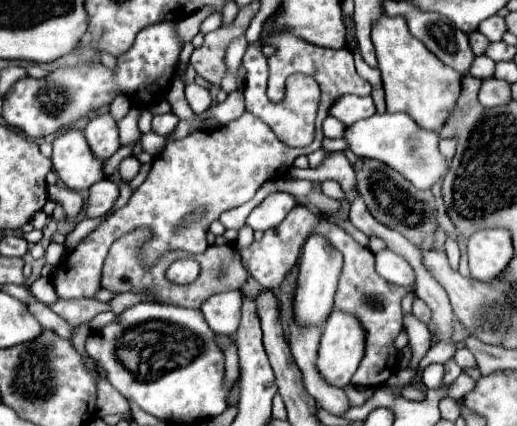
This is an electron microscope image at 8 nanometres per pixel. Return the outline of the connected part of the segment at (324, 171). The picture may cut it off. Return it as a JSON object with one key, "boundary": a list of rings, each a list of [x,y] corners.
{"boundary":[[[343,151],[327,153],[317,169],[313,169],[313,167],[307,167],[307,169],[293,167],[289,175],[297,177],[297,179],[309,179],[309,181],[315,181],[315,179],[335,179],[343,187],[347,199],[355,197],[355,173],[353,173],[353,167],[347,161]]]}

